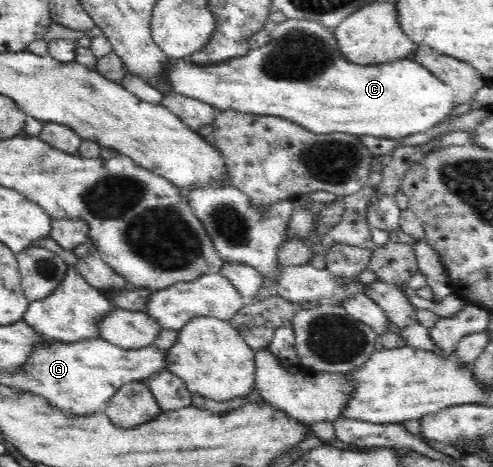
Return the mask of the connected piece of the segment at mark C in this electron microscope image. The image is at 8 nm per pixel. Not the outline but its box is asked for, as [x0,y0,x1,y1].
[159,20,455,139]

